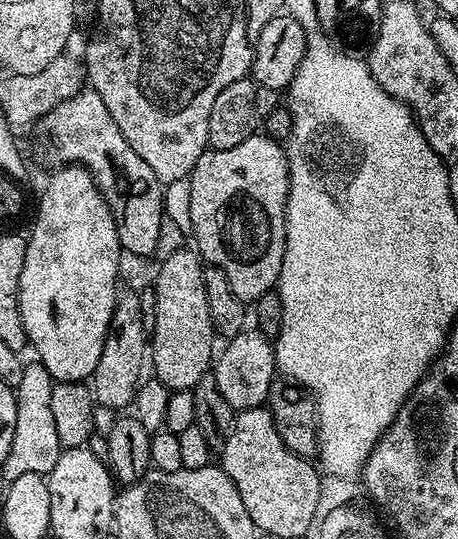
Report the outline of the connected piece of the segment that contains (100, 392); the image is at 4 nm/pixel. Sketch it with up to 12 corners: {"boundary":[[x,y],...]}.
{"boundary":[[117,294],[94,402],[128,410],[146,368],[141,294]]}

